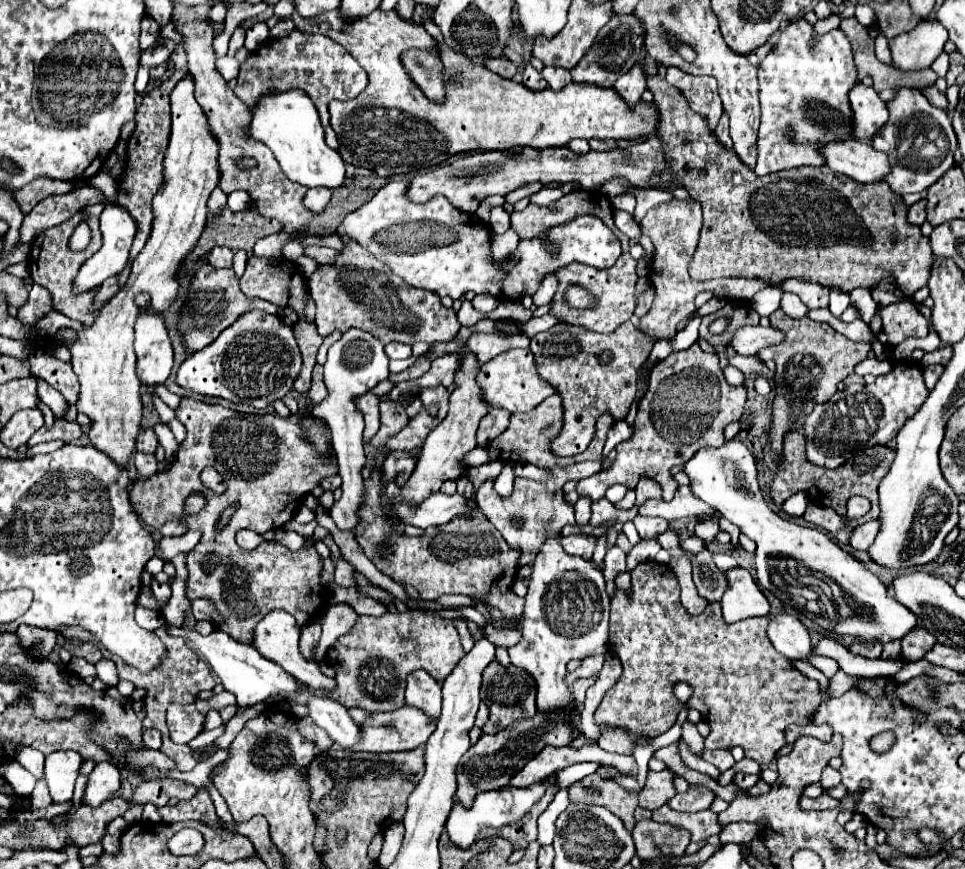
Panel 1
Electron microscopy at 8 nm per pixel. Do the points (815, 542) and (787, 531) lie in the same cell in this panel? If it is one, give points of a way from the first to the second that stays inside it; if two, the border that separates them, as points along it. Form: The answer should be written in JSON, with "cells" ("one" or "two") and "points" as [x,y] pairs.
{"cells":"one","points":[[800,536]]}

